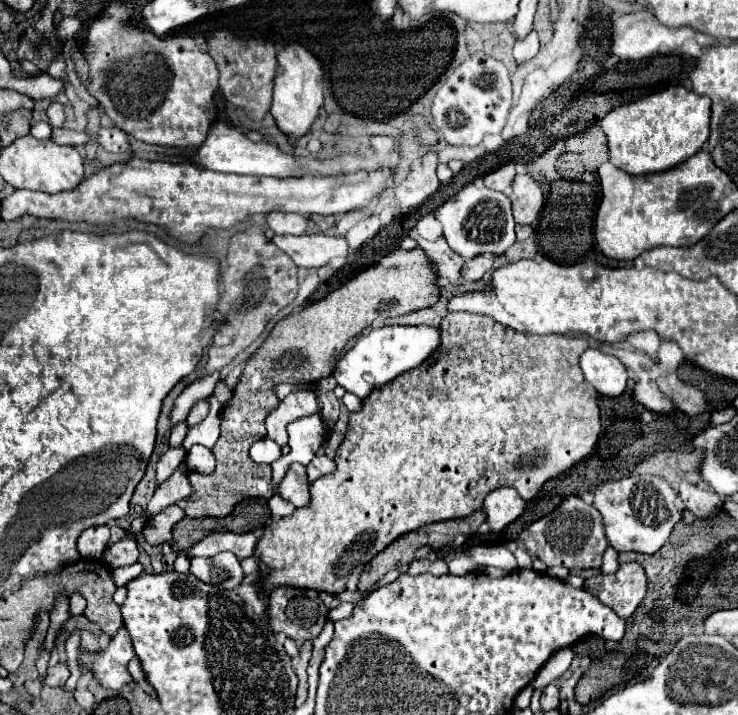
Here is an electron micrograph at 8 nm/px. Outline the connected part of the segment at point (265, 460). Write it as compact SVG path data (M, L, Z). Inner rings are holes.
M269 438L255 442L251 446L251 460L255 464L273 464L275 460L279 460L279 456L281 456L281 448Z

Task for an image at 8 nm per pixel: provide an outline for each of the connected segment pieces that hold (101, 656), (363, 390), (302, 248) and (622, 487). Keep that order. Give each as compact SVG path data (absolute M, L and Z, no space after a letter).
M125 628L109 642L107 648L101 648L99 654L87 656L81 652L79 664L87 664L103 688L121 688L131 682L127 672L127 662L135 656L131 638Z
M381 326L357 338L355 346L337 362L333 378L347 392L363 400L373 388L379 388L401 372L419 366L435 350L437 344L439 330L431 326Z
M303 234L303 236L275 236L273 242L291 256L299 268L323 268L333 258L347 258L345 236Z
M643 474L643 476L629 476L623 480L615 482L605 482L593 492L593 506L601 512L603 516L603 526L605 526L605 536L609 540L609 546L615 548L617 552L639 552L639 554L655 554L661 550L661 546L669 540L673 526L679 522L679 508L675 504L677 492L669 486L667 480L661 476L653 474Z

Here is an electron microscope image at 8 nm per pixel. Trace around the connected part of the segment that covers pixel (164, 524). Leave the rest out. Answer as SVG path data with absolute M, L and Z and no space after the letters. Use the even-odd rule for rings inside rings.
M177 504L167 506L165 510L149 516L149 520L145 522L145 528L141 530L143 538L147 544L151 546L163 546L163 544L171 544L173 540L172 529L174 525L186 516L185 512Z

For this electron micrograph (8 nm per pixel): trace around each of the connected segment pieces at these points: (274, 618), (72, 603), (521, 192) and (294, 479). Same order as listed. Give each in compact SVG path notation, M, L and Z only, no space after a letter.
M277 586L267 596L267 620L273 628L273 632L283 632L287 638L293 638L297 642L305 642L315 638L327 620L327 608L321 602L319 594L309 588L293 588L293 586Z
M73 594L71 600L69 600L69 614L71 614L71 618L81 616L83 610L85 610L85 600L79 594Z
M519 174L509 192L517 224L533 224L543 208L543 192L529 174Z
M289 464L285 478L279 484L279 494L289 500L293 506L301 508L307 506L309 500L309 482L307 482L307 472L305 466L299 464Z

